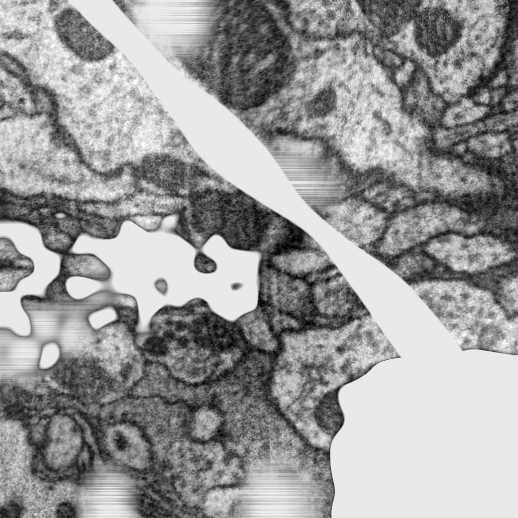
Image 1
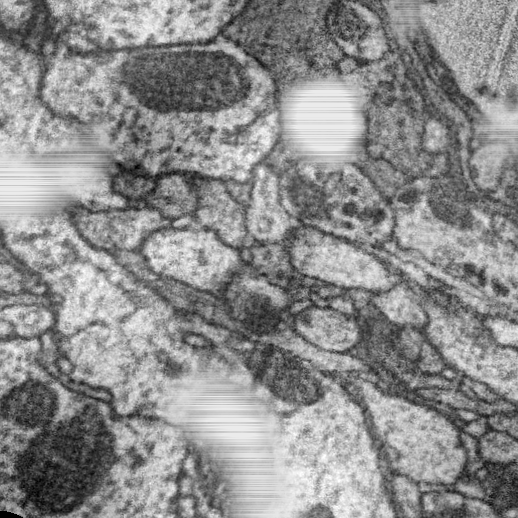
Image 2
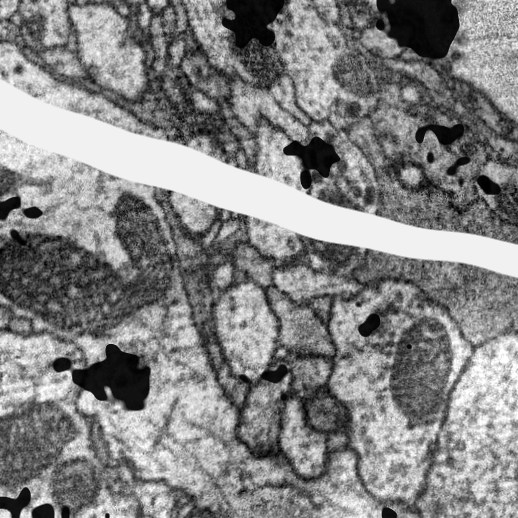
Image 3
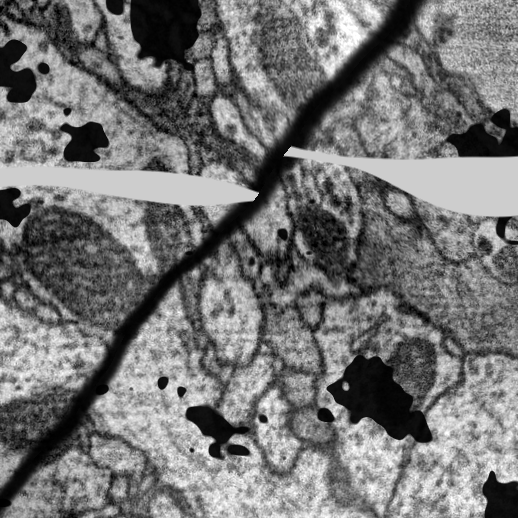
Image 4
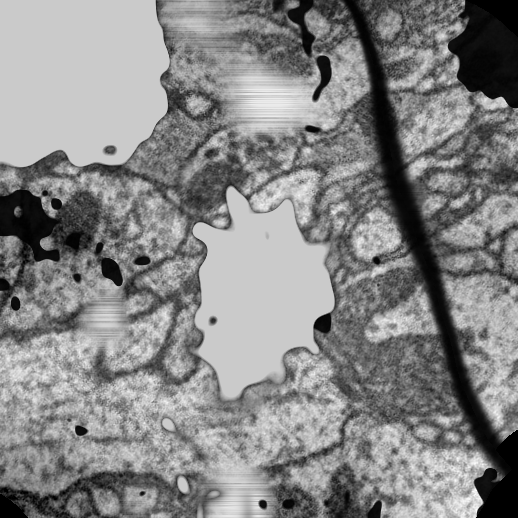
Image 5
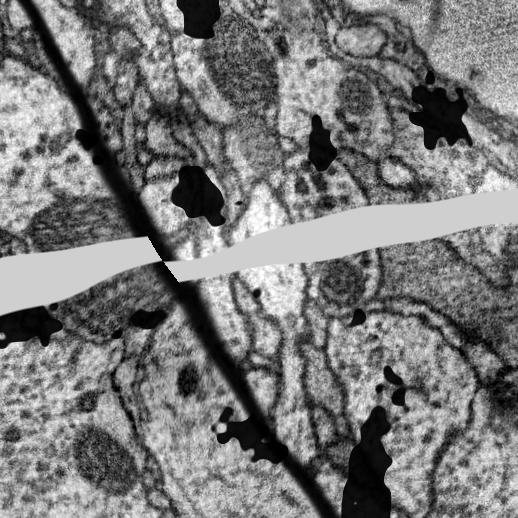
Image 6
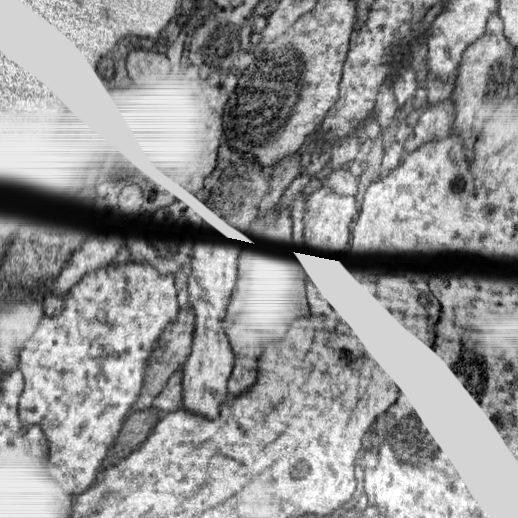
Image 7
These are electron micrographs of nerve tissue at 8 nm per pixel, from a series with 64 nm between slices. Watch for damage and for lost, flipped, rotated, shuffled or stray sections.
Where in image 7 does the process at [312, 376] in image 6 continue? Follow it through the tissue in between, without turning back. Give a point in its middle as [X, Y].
[171, 352]

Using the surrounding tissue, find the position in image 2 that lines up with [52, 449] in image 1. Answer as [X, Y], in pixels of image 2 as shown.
[504, 160]

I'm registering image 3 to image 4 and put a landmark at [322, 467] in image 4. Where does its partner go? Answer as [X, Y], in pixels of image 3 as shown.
[353, 460]

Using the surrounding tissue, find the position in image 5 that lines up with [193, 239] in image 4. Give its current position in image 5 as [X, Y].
[374, 275]

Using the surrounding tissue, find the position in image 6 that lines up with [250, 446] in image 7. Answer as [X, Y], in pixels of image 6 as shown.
[281, 475]

